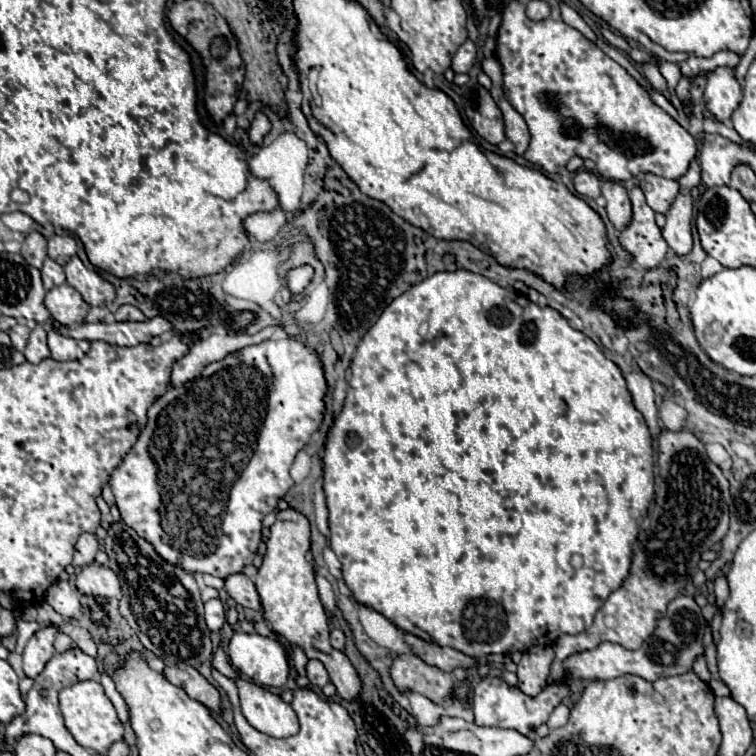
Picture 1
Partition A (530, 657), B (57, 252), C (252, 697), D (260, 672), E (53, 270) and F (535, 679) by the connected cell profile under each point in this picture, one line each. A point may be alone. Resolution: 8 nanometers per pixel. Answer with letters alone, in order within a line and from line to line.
A F
B
C
D
E

